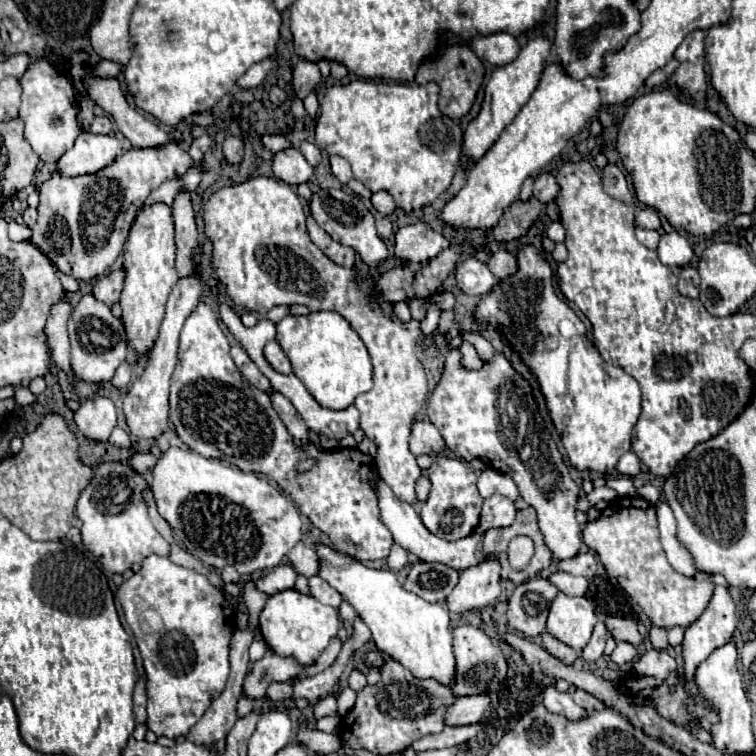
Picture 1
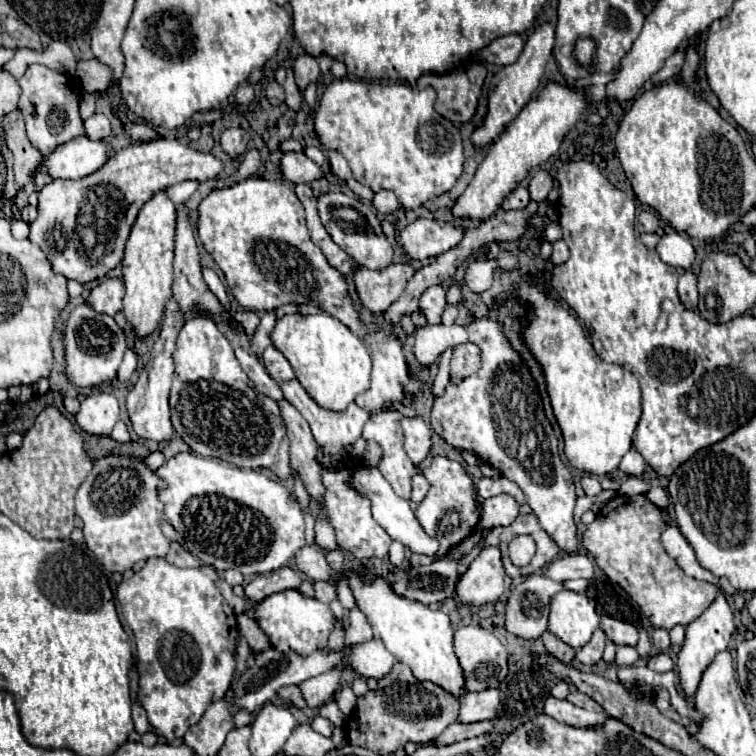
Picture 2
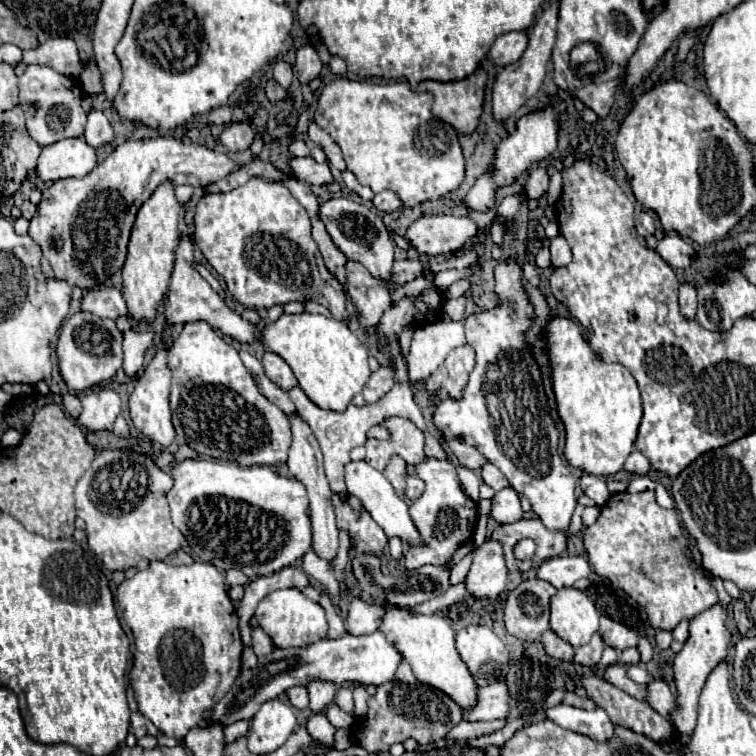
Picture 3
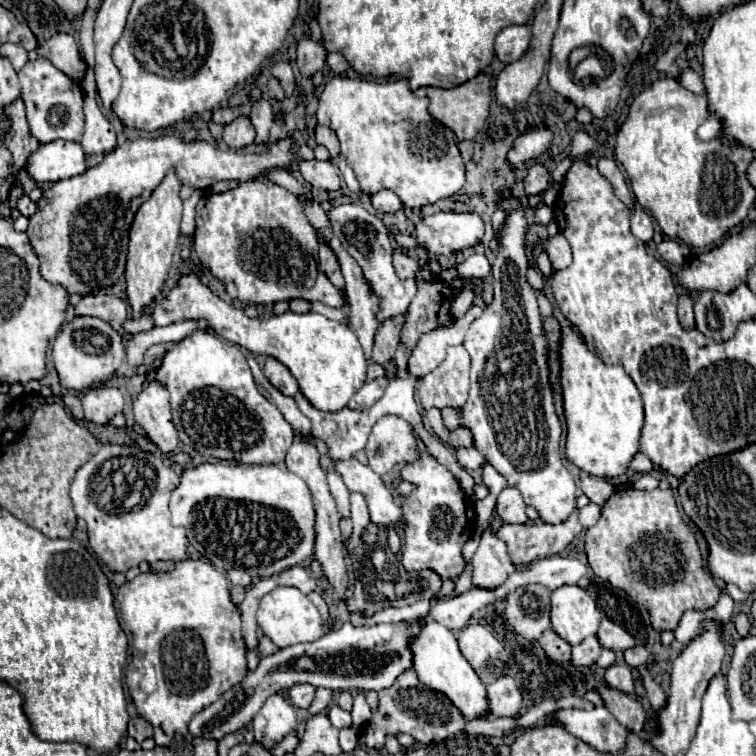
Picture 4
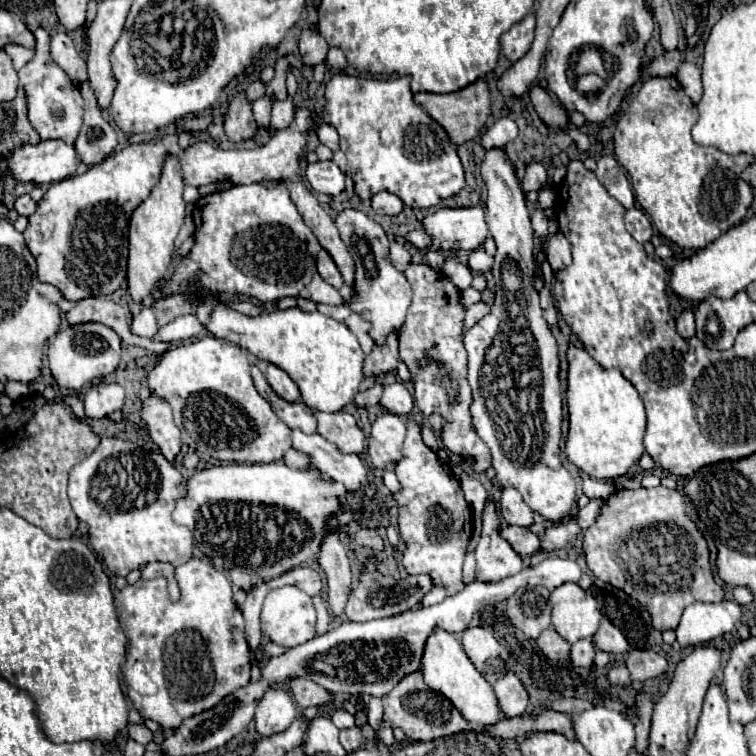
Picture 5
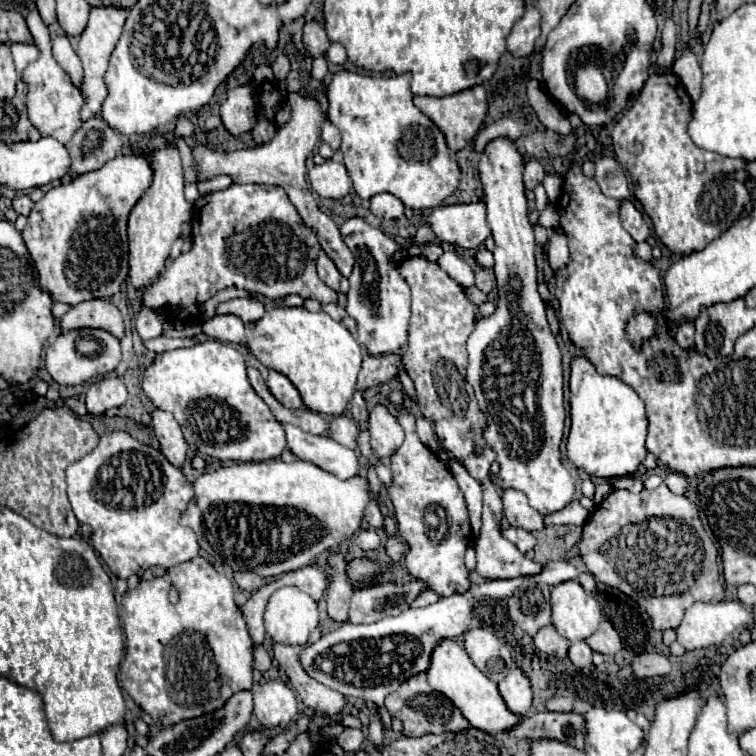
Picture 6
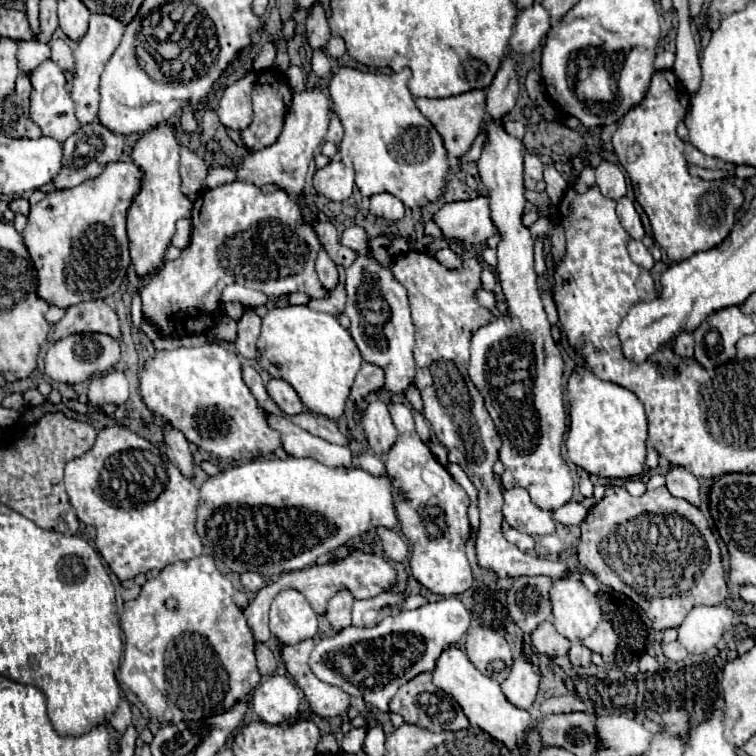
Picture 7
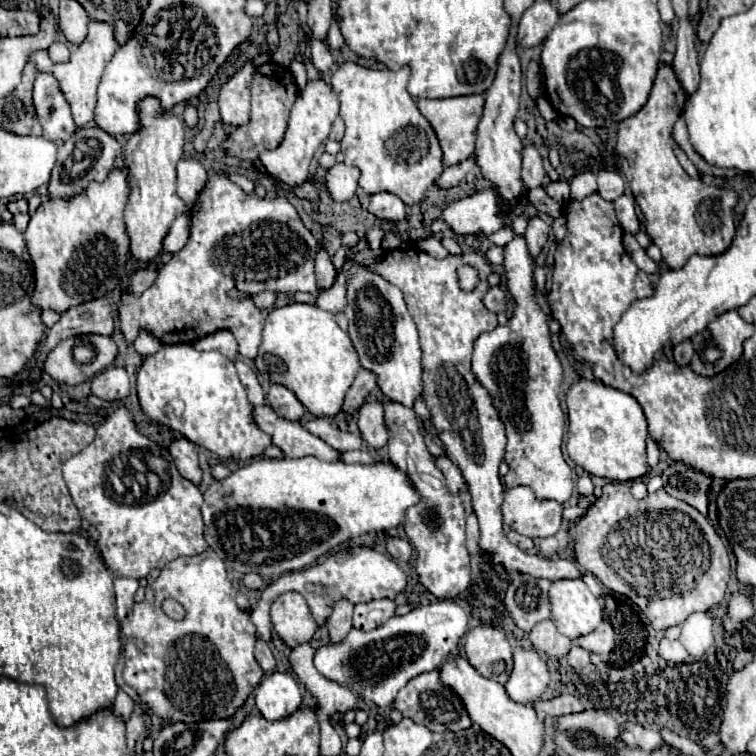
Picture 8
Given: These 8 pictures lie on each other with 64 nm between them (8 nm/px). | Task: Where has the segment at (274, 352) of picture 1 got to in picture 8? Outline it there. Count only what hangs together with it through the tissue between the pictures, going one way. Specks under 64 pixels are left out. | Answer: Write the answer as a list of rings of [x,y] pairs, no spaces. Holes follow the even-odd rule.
[[[272,384],[266,398],[268,398],[268,404],[272,406],[272,410],[276,414],[284,416],[286,420],[302,420],[306,414],[306,408],[296,398],[296,394],[282,384]]]

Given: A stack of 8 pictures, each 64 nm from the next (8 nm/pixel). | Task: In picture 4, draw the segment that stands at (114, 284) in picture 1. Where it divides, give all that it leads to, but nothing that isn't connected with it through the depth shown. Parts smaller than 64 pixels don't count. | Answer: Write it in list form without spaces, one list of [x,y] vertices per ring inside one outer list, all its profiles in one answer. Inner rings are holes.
[[[86,294],[76,304],[74,312],[78,316],[94,316],[104,322],[110,322],[126,340],[128,332],[122,330],[122,322],[128,318],[128,306],[114,294]]]

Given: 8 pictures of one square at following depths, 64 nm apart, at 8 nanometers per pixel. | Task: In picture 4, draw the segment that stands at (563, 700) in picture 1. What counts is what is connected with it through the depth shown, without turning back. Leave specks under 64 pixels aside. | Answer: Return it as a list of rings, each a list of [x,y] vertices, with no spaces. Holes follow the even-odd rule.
[[[596,706],[594,710],[576,710],[576,708],[562,708],[550,714],[558,720],[570,734],[578,736],[580,740],[592,744],[596,750],[602,752],[620,752],[624,750],[628,728],[616,724],[604,706]]]

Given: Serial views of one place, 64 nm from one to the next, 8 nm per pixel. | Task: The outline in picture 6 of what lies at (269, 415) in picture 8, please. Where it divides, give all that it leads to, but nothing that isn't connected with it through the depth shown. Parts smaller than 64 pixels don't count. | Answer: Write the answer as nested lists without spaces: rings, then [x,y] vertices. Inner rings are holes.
[[[284,424],[288,448],[306,462],[316,464],[318,468],[334,474],[340,480],[348,480],[358,476],[360,464],[354,450],[348,450],[326,436],[314,436],[302,432],[298,426]]]

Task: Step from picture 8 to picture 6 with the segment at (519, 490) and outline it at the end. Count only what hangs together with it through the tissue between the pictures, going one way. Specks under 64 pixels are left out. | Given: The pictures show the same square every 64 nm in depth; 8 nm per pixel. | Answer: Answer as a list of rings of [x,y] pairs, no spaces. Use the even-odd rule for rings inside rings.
[[[508,488],[502,492],[502,504],[504,504],[504,516],[510,526],[524,528],[528,532],[544,528],[544,516],[528,506],[528,500],[522,492]]]

